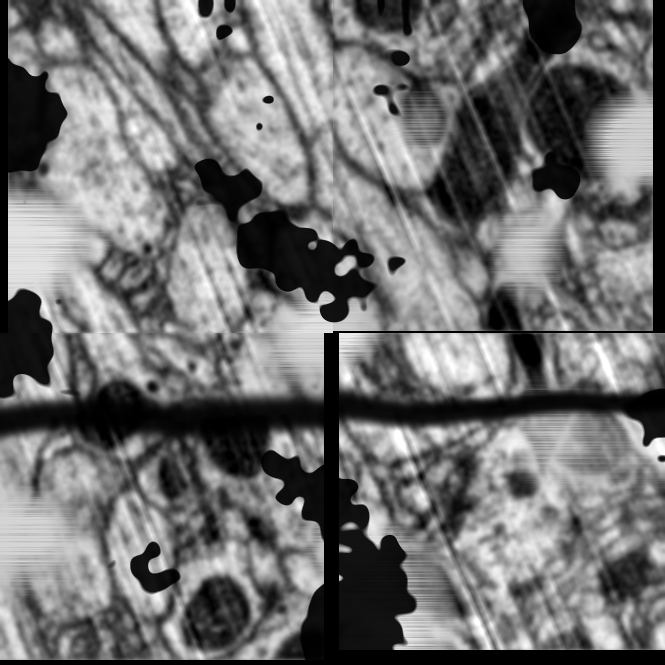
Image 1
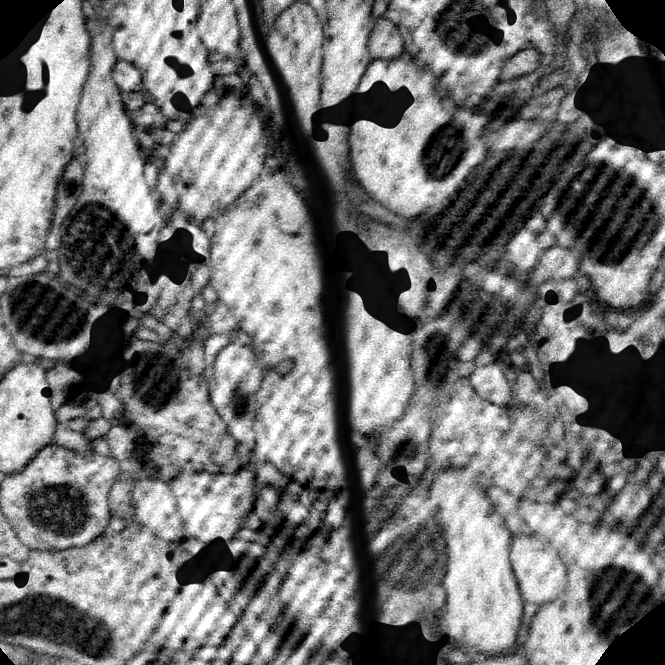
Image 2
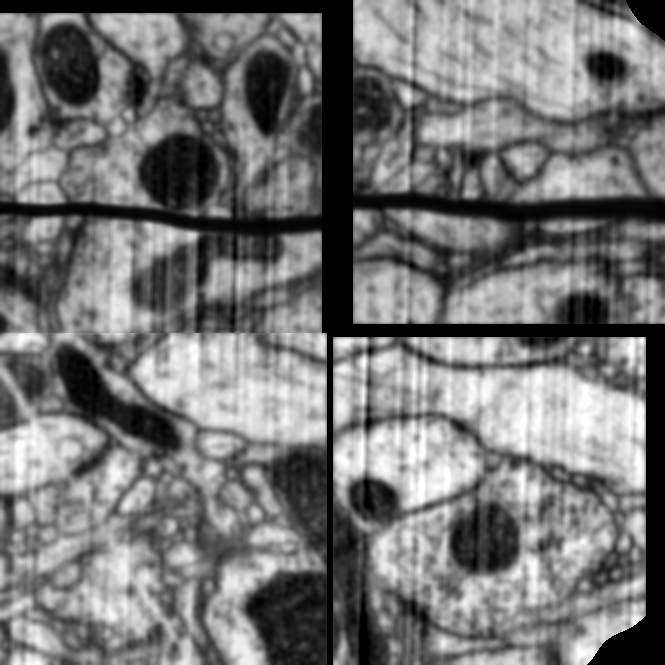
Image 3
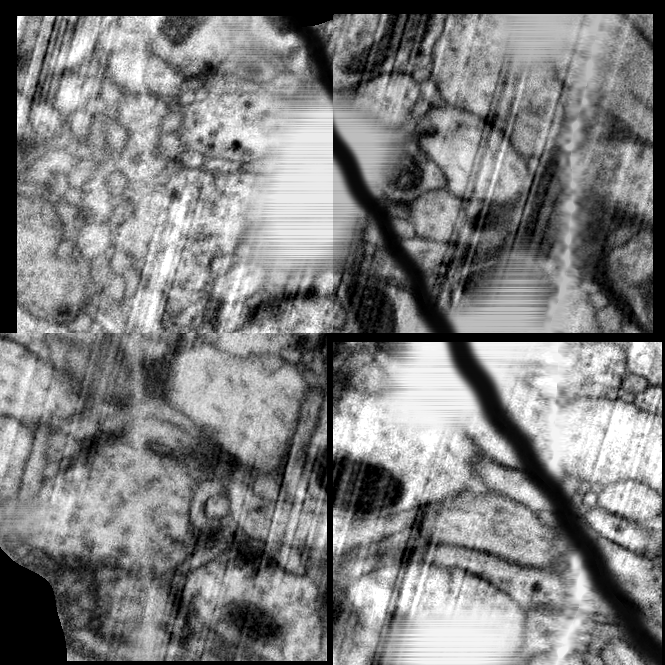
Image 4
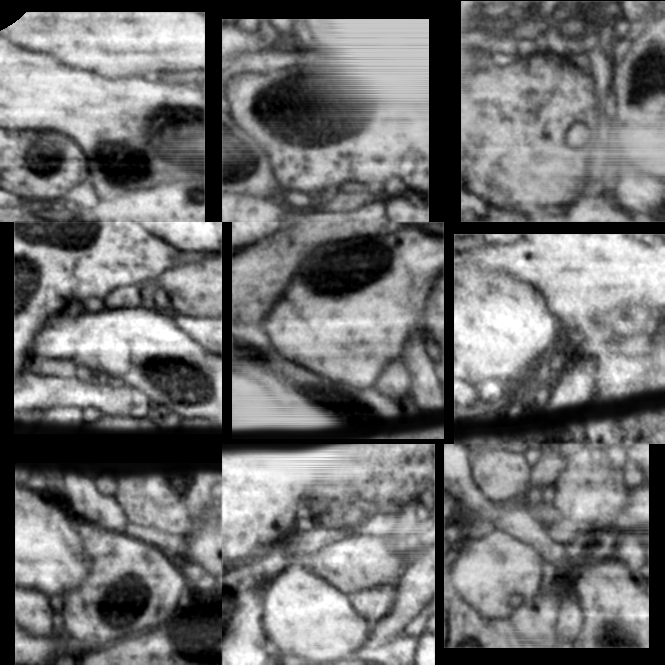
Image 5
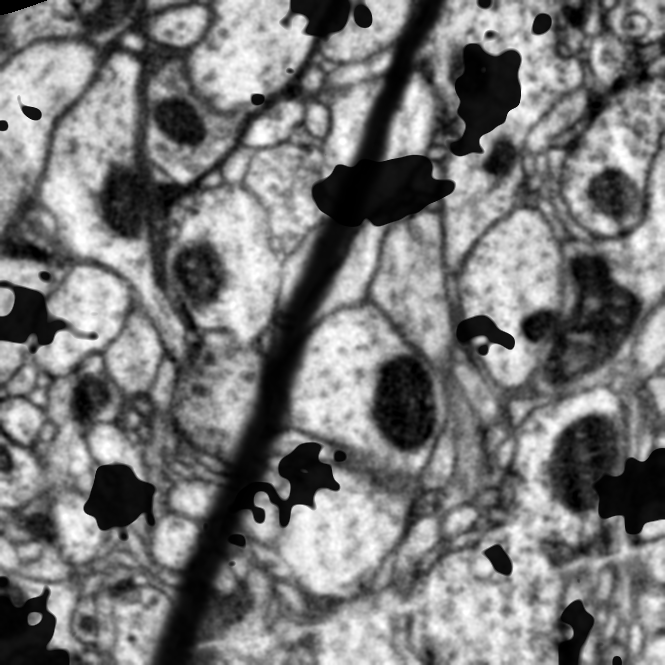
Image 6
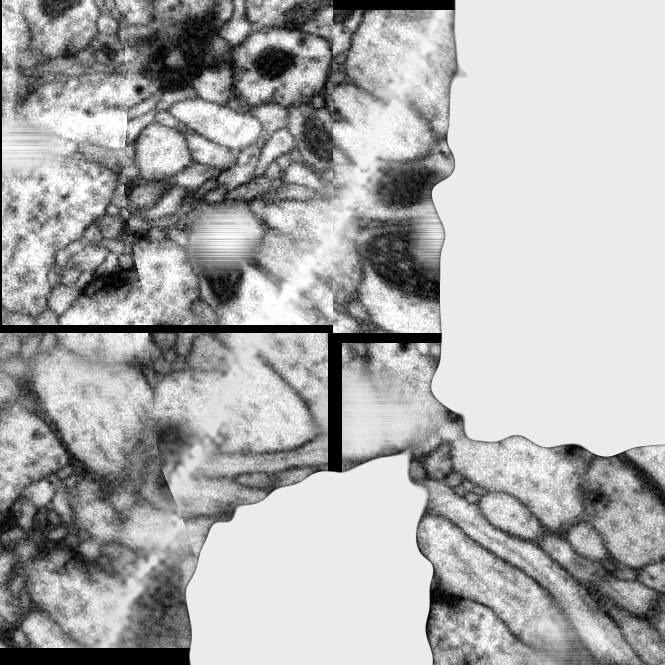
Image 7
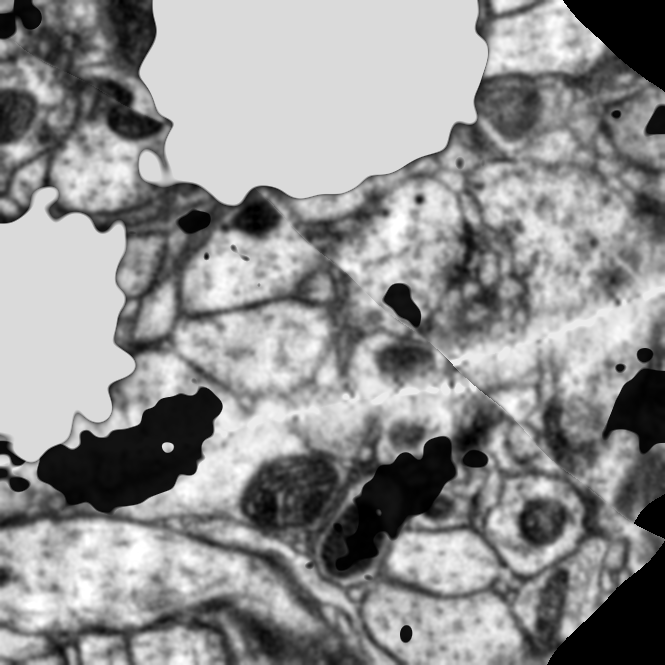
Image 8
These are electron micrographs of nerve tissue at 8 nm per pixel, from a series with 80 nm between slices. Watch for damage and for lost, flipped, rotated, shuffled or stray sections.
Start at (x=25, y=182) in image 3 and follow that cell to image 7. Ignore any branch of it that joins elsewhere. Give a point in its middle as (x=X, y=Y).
(x=236, y=131)

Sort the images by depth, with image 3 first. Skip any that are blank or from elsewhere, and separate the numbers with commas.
3, 1, 2, 8, 7, 4, 6, 5

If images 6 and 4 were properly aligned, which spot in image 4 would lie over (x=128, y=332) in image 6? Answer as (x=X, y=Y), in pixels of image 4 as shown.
(x=461, y=209)

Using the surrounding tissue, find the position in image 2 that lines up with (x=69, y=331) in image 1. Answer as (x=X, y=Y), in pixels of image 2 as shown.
(x=69, y=130)

